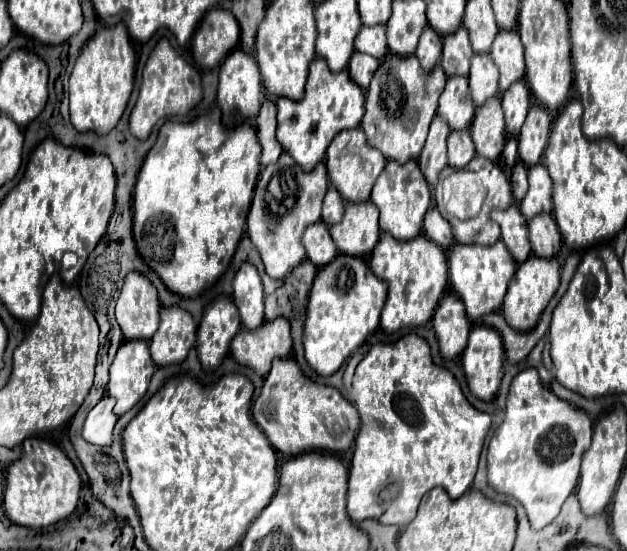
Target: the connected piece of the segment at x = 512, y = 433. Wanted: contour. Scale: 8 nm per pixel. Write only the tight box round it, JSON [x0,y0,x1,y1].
[488,368,592,530]

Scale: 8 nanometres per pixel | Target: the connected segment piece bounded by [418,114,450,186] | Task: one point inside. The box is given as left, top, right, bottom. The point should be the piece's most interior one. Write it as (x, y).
(433, 158)

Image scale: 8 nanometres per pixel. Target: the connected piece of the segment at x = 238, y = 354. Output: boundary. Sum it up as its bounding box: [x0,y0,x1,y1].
[230,318,292,376]

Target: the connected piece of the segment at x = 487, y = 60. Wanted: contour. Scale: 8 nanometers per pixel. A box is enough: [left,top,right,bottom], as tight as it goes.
[468,54,498,106]

